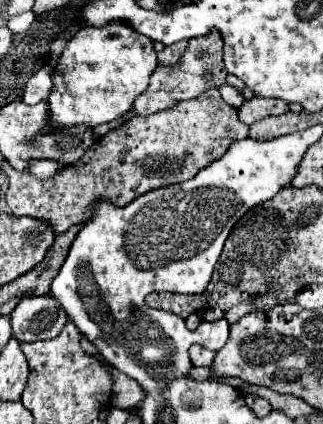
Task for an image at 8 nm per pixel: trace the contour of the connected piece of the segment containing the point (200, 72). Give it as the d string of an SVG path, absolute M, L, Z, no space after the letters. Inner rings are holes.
M211 30L205 36L193 38L189 40L189 48L183 54L183 62L179 68L165 68L159 66L149 82L149 90L145 90L137 100L135 106L131 108L133 112L141 114L141 116L149 116L155 114L159 110L171 108L181 100L189 100L193 96L199 96L203 90L209 88L221 88L225 84L227 78L227 70L225 70L225 62L223 62L223 40L221 34L217 30Z

